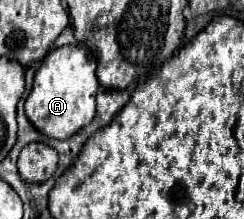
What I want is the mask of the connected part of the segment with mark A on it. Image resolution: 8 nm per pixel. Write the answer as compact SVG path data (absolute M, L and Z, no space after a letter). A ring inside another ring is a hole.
M63 45L47 53L39 71L35 73L33 89L25 101L25 115L47 137L67 139L83 129L95 117L97 95L97 59L83 45Z

